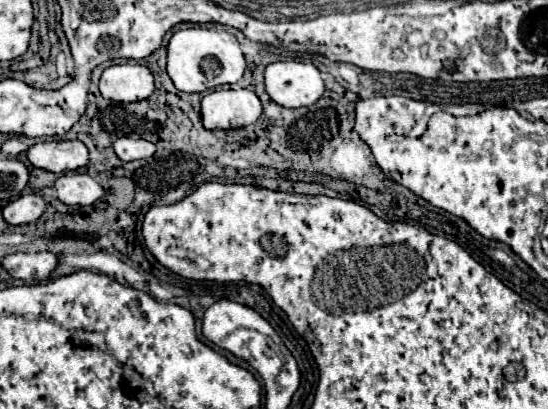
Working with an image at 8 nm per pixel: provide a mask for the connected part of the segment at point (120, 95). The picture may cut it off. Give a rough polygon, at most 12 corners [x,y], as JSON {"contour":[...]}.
{"contour":[[141,64],[103,70],[99,92],[115,102],[153,94],[153,74]]}

